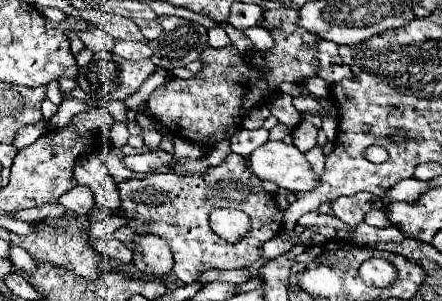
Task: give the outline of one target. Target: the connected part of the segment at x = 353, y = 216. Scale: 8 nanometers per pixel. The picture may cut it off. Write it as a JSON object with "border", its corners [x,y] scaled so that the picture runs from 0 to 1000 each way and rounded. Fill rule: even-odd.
{"border":[[[810,638],[801,651],[769,651],[765,664],[751,671],[756,718],[769,724],[796,764],[824,731],[824,711],[846,691],[869,691],[869,671],[864,658],[851,658],[846,645],[833,638]]]}

